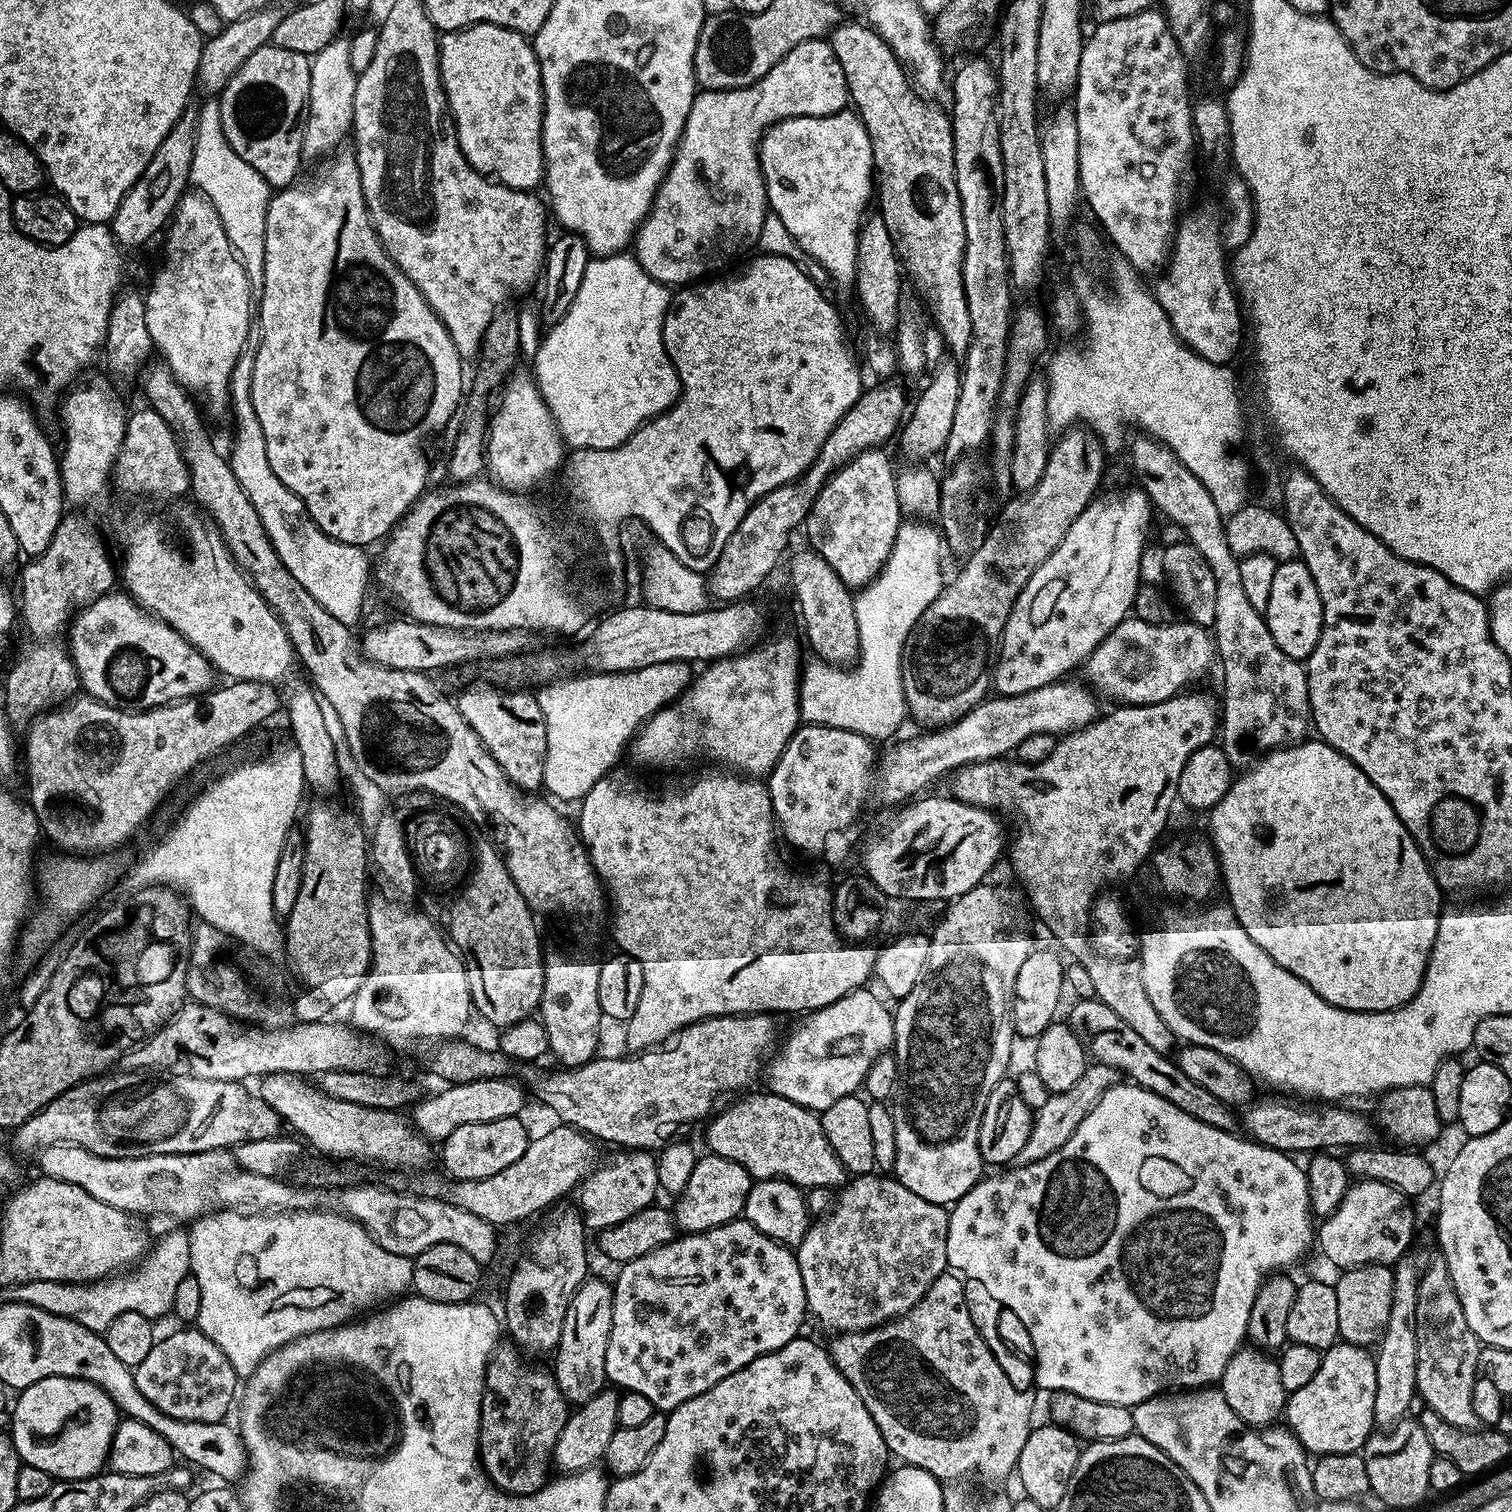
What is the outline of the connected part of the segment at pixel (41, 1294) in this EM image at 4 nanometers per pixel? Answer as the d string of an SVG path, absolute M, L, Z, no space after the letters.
M176 1226L173 1232L166 1233L157 1244L155 1241L139 1267L127 1274L117 1274L111 1279L91 1284L64 1284L60 1280L35 1280L29 1284L17 1284L14 1288L15 1299L21 1304L38 1306L50 1314L70 1318L86 1326L86 1330L101 1334L110 1326L110 1322L114 1322L114 1318L118 1318L118 1314L137 1312L149 1318L167 1317L172 1310L174 1284L178 1279L178 1272L175 1272L176 1248L184 1250L187 1246L187 1231Z

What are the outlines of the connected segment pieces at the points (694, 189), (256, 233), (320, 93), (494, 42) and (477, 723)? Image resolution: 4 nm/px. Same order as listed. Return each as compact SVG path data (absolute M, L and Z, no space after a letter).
M824 38L804 40L794 46L790 54L783 56L765 76L750 86L697 91L680 141L676 143L672 165L664 173L664 181L656 188L651 210L636 229L634 255L642 270L660 284L687 286L723 269L727 260L742 255L747 248L755 249L760 242L764 220L770 215L764 171L760 168L760 140L765 132L779 120L829 116L845 111L848 103L848 87L842 66L838 66L831 43Z
M208 98L203 101L204 105L199 105L198 122L196 123L196 141L194 142L194 162L190 166L190 184L195 191L200 192L206 198L210 198L210 202L214 206L214 210L218 210L218 218L222 218L222 226L226 230L226 238L230 238L232 249L236 251L236 255L240 257L242 266L246 270L246 278L250 282L250 290L253 297L260 297L264 289L264 275L266 274L266 210L270 199L270 189L268 183L262 178L262 174L258 174L258 170L254 170L254 166L249 166L248 163L242 162L242 158L238 158L238 154L234 154L234 150L230 146L230 142L226 142L226 134L222 130L222 118L220 117L220 102L216 98Z
M337 38L311 57L310 98L302 130L302 157L305 161L320 160L333 155L352 131L354 90L358 73L350 66L350 39Z
M472 24L469 28L459 28L453 32L443 33L439 37L440 42L440 77L444 93L448 99L448 110L452 114L452 122L456 125L456 137L462 154L484 176L496 181L498 184L505 184L519 192L532 192L541 187L544 178L544 151L542 150L542 118L544 117L544 95L542 94L542 78L540 67L536 57L535 47L530 43L529 37L523 36L513 28L503 28L497 24Z
M480 684L477 688L468 688L461 696L455 697L456 709L466 718L468 725L478 734L478 738L483 742L484 749L498 762L498 766L503 770L508 779L516 785L517 789L524 794L532 794L544 782L544 763L546 762L546 718L542 714L542 706L538 706L535 695L530 691L508 690L503 692L500 686L487 688Z

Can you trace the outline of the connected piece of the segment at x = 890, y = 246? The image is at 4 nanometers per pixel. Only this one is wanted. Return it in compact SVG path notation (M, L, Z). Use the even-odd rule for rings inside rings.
M878 212L869 213L861 221L855 258L854 293L856 292L862 310L873 327L871 329L877 335L891 335L897 326L900 302L904 295L900 282L902 266L896 251L895 240L889 234L885 220Z

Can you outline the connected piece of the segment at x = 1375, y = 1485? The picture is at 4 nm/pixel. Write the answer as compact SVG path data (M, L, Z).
M1405 1418L1383 1430L1373 1431L1363 1446L1362 1455L1369 1475L1371 1495L1376 1495L1382 1503L1392 1508L1412 1508L1424 1495L1429 1495L1430 1466L1434 1453L1419 1419Z

